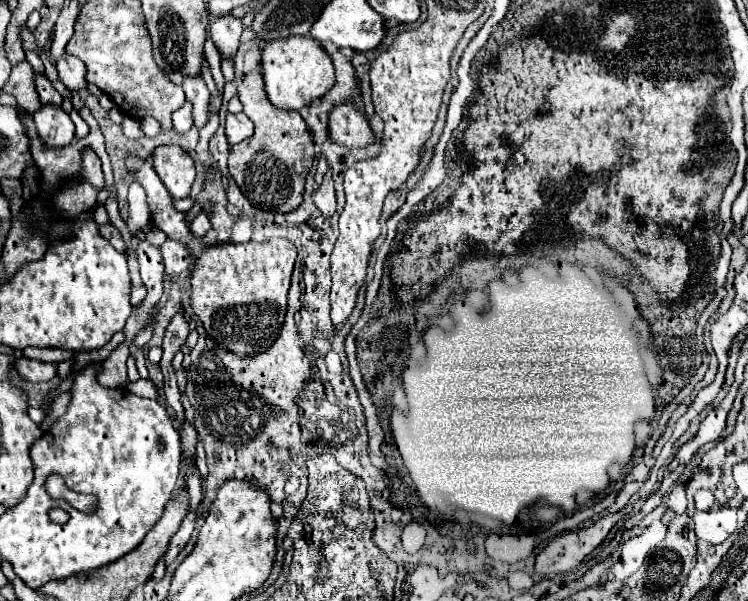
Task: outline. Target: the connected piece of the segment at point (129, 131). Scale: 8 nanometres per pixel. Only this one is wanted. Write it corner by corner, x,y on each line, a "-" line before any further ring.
124,117
122,131
130,139
139,139
144,136
143,132
140,131
140,121
138,119
132,119
132,117

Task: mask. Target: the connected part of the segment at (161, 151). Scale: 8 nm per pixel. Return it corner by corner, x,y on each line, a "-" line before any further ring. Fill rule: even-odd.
156,147
152,153
152,165
174,199
190,195
196,179
196,169
192,157
182,147

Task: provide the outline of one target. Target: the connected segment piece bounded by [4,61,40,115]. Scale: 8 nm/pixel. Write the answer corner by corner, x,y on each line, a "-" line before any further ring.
22,61
12,67
10,79
4,85
4,93
14,95
18,105
30,115
40,107
40,99
34,89
34,71
28,61

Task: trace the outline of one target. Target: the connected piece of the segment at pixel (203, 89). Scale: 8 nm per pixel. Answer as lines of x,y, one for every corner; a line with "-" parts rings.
188,77
182,83
182,89
186,93
186,99
192,103
194,127
202,129
208,123
208,117
210,117
210,111
208,111
208,87
206,87
204,79

